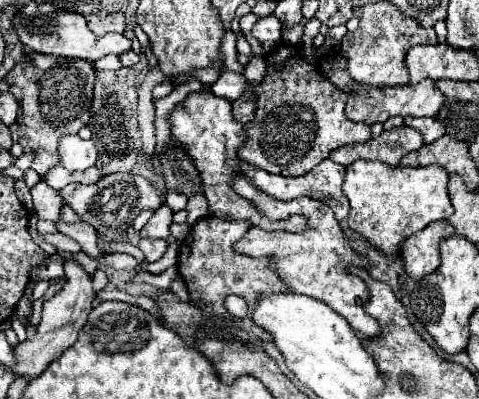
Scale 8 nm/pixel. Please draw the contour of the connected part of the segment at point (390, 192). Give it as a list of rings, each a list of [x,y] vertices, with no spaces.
[[[354,161],[346,167],[346,177],[342,185],[344,195],[350,201],[350,215],[348,225],[350,229],[362,233],[370,245],[376,245],[388,255],[396,255],[400,251],[402,241],[430,225],[438,219],[448,219],[452,215],[452,203],[448,197],[448,173],[440,165],[428,165],[428,167],[390,167],[380,161]]]

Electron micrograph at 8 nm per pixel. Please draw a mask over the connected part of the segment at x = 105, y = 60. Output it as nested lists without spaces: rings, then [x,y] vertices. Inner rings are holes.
[[[116,55],[102,57],[98,63],[94,63],[94,69],[96,71],[100,71],[100,69],[120,69],[120,67],[122,67],[122,61]]]

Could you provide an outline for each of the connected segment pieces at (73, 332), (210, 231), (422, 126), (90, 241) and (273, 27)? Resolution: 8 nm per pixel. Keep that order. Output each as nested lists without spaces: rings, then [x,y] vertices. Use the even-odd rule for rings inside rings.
[[[64,259],[64,285],[62,285],[62,289],[50,301],[44,303],[42,321],[38,325],[36,335],[32,335],[24,343],[16,345],[16,349],[14,349],[16,363],[8,369],[14,371],[16,375],[24,375],[30,379],[38,377],[38,373],[42,373],[50,365],[50,361],[58,359],[64,349],[74,345],[80,329],[88,321],[90,311],[94,309],[94,299],[96,297],[94,297],[94,289],[92,289],[92,275],[88,275],[84,271],[84,267],[80,263],[76,263],[74,259]]]
[[[202,217],[190,229],[188,237],[182,241],[182,247],[178,251],[178,271],[184,277],[190,301],[194,305],[198,305],[204,315],[210,315],[210,317],[216,315],[216,317],[230,319],[238,329],[244,329],[250,335],[254,335],[266,343],[266,341],[274,341],[274,339],[270,337],[270,333],[264,333],[262,327],[254,325],[252,313],[246,319],[238,321],[232,315],[228,315],[228,311],[222,305],[224,297],[234,293],[234,295],[244,297],[250,311],[254,311],[260,297],[290,291],[290,289],[286,289],[286,283],[278,277],[278,273],[274,273],[274,265],[270,265],[270,261],[246,257],[244,253],[234,253],[234,243],[240,241],[242,235],[246,233],[246,229],[250,229],[250,227],[252,225],[246,221],[222,221],[218,217]]]
[[[404,117],[404,125],[418,129],[424,135],[424,143],[432,143],[446,133],[446,125],[438,117]]]
[[[58,221],[56,223],[56,229],[60,231],[60,233],[64,233],[64,235],[68,235],[68,237],[72,237],[74,241],[78,241],[80,243],[80,247],[82,247],[82,251],[88,255],[88,257],[92,257],[92,259],[100,259],[100,249],[98,249],[98,245],[96,245],[96,229],[92,227],[92,225],[88,225],[88,223],[62,223],[62,221]]]
[[[268,15],[268,17],[258,19],[254,23],[254,27],[252,27],[252,35],[262,43],[266,53],[274,51],[282,43],[282,31],[280,31],[278,17],[276,15]]]

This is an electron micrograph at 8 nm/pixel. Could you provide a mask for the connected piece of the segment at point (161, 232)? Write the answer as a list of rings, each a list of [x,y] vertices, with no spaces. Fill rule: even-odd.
[[[162,205],[152,213],[148,223],[140,229],[140,237],[150,239],[168,239],[170,237],[170,225],[172,225],[172,211],[168,205]]]

